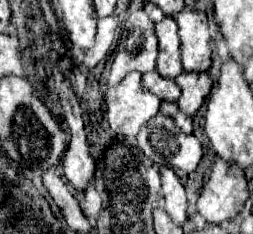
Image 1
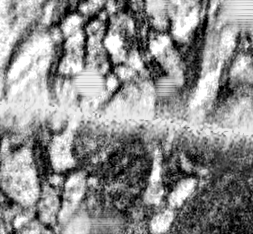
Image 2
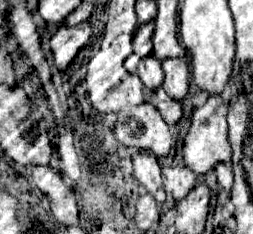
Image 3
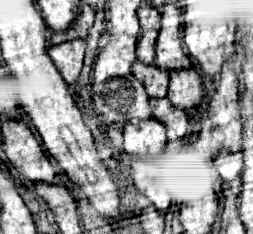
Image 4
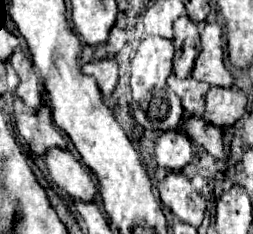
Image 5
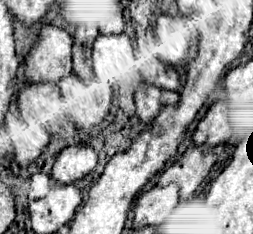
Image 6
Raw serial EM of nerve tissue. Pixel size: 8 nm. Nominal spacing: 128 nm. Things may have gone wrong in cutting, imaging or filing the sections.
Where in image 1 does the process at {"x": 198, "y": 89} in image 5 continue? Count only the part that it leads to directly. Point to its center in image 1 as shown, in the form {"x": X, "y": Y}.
{"x": 166, "y": 90}

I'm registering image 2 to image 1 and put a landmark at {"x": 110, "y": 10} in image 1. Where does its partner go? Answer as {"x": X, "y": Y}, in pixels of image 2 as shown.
{"x": 151, "y": 11}

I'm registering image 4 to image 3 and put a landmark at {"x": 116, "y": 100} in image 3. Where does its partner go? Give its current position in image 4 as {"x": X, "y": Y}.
{"x": 119, "y": 108}

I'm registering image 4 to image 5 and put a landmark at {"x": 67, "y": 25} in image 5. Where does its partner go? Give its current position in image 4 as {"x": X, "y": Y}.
{"x": 30, "y": 14}

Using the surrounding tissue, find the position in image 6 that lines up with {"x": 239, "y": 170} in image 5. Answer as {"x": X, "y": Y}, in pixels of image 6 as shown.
{"x": 1, "y": 173}

